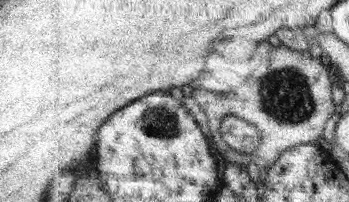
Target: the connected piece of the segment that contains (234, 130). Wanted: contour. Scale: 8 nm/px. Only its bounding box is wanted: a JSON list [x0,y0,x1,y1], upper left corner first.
[221,115,263,153]

